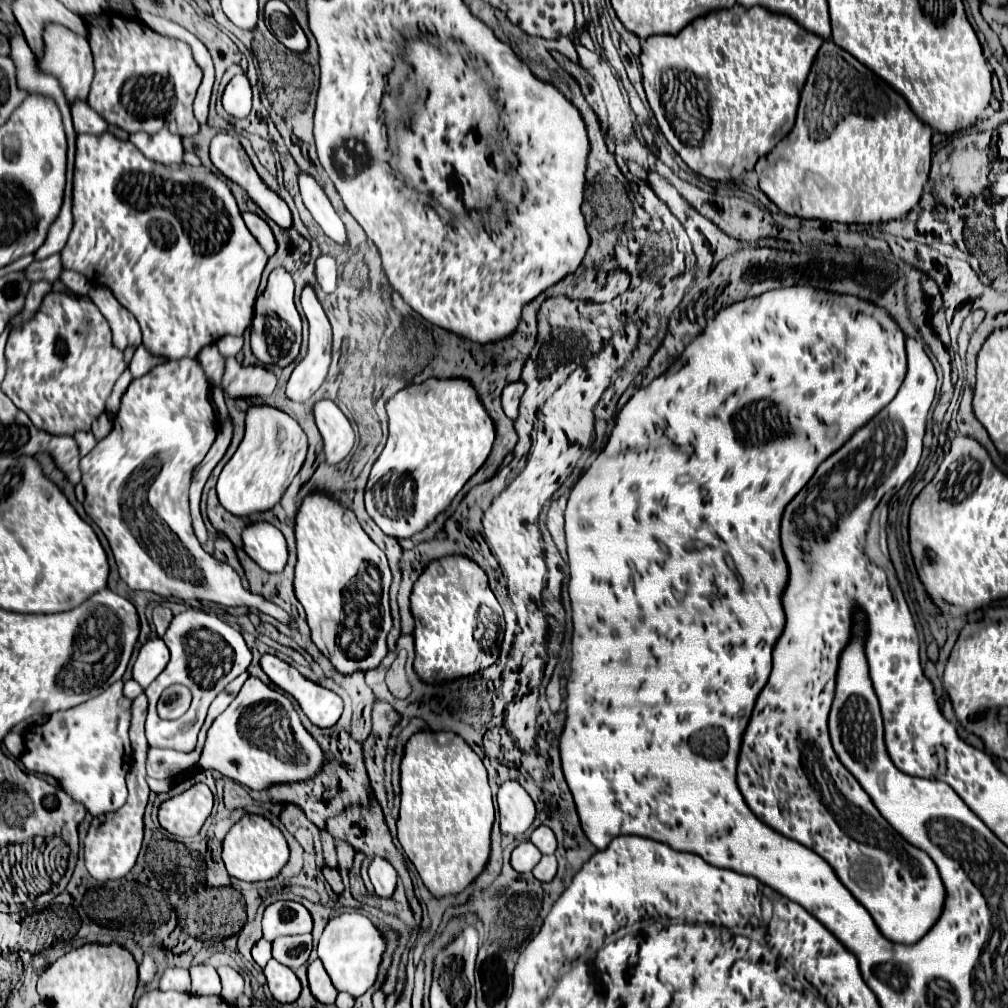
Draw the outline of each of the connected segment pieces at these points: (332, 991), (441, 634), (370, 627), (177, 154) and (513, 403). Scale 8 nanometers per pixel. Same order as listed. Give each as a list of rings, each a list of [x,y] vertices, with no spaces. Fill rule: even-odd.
[[[314,960],[308,966],[308,984],[310,984],[310,992],[312,996],[322,1002],[322,1004],[334,1004],[338,990],[332,986],[332,980],[328,978],[324,966],[320,960]]]
[[[458,554],[432,560],[424,574],[416,580],[410,604],[416,618],[414,672],[424,682],[434,684],[472,676],[496,662],[498,626],[480,628],[478,620],[480,612],[486,610],[484,620],[496,624],[496,620],[502,620],[502,608],[488,586],[488,576],[476,562]]]
[[[308,494],[308,498],[302,502],[296,514],[296,546],[298,564],[294,578],[294,594],[304,606],[306,622],[310,626],[312,642],[316,644],[316,648],[342,674],[352,674],[356,670],[368,672],[372,668],[378,668],[388,654],[386,636],[392,626],[388,604],[392,574],[386,554],[368,538],[368,534],[358,524],[354,512],[350,512],[326,494]]]
[[[162,128],[156,134],[136,132],[130,136],[130,142],[136,144],[142,150],[142,154],[154,162],[172,164],[172,162],[182,162],[184,156],[182,138],[178,134],[172,134],[166,128]]]
[[[518,380],[514,384],[508,384],[502,392],[502,408],[510,420],[518,418],[518,402],[520,402],[524,390],[526,390],[526,386]]]

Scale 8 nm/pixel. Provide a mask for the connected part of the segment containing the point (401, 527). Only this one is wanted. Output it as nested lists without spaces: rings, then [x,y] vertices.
[[[428,378],[422,384],[412,384],[396,392],[386,402],[388,412],[388,442],[372,466],[366,484],[366,512],[380,526],[380,530],[394,538],[410,538],[424,530],[434,518],[444,512],[462,486],[486,462],[496,432],[490,416],[486,414],[476,390],[468,380]]]

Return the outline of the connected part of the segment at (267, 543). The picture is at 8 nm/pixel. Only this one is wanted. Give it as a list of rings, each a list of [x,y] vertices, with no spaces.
[[[268,522],[250,524],[242,532],[244,552],[266,572],[282,572],[288,560],[286,540],[276,526]]]

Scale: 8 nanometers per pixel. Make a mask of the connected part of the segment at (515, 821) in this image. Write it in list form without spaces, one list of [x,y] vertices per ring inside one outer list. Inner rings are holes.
[[[506,780],[500,784],[498,808],[500,828],[504,834],[524,834],[536,816],[536,806],[518,780]]]

